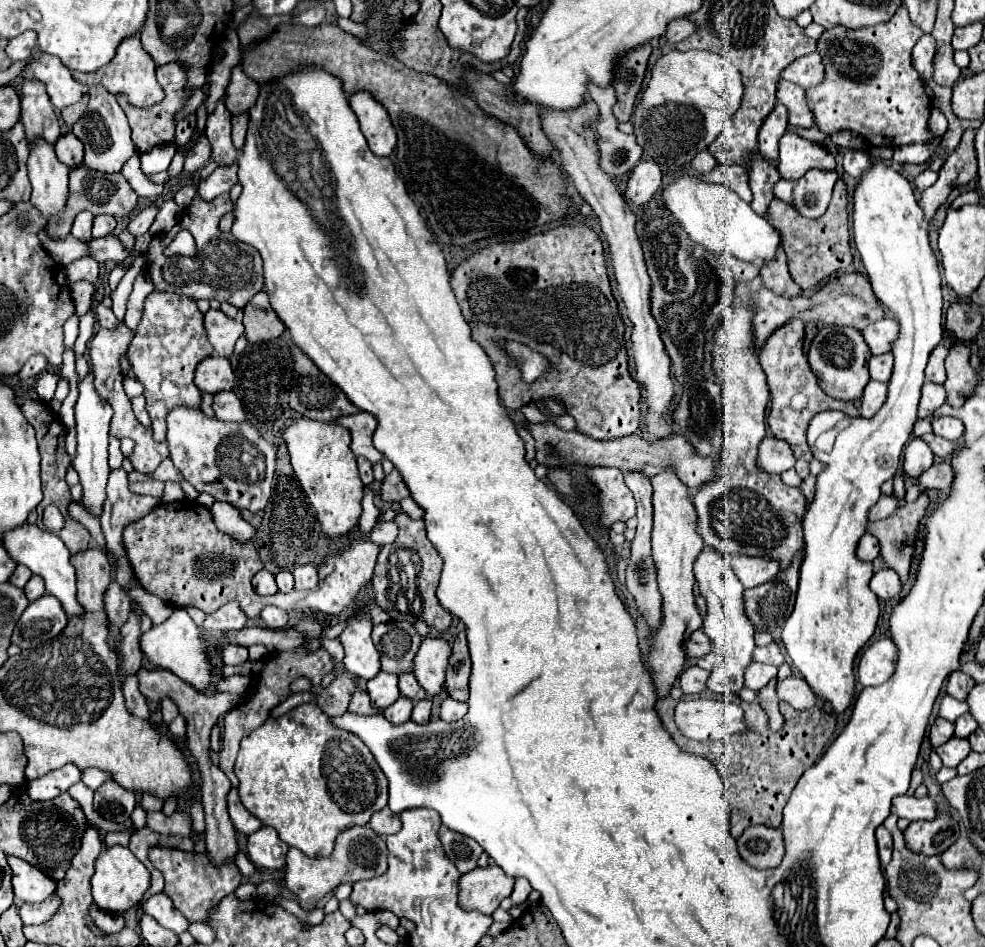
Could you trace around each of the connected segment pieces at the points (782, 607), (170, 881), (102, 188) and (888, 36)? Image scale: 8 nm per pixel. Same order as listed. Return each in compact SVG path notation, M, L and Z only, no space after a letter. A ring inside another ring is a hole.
M803 550L795 556L795 564L791 564L791 568L783 568L773 580L745 590L745 612L755 628L767 632L781 630L795 604L801 560Z
M153 846L149 848L149 860L153 868L157 868L165 876L165 890L175 908L189 920L189 922L209 922L209 910L219 904L219 900L231 892L237 890L241 884L241 872L239 868L231 864L213 864L207 854L197 854L195 850L185 852L179 848L165 848L165 846Z
M77 166L69 174L67 208L61 216L57 216L55 220L49 220L49 234L53 238L67 236L71 232L73 218L83 210L89 210L93 214L109 214L109 216L115 216L115 218L127 218L135 212L137 200L139 198L135 194L135 190L129 186L129 182L123 178L123 174L103 174L103 172L89 170L87 166Z
M899 8L887 24L879 24L873 28L829 28L821 34L817 40L817 52L821 54L823 66L825 66L825 80L817 84L815 88L807 88L807 104L815 116L815 126L825 132L833 134L839 130L851 130L865 140L869 140L873 146L889 146L899 148L907 144L927 144L935 136L929 130L929 110L931 100L925 94L925 84L921 76L915 72L911 64L911 50L915 42L923 36L915 24L911 24L907 16L907 8Z

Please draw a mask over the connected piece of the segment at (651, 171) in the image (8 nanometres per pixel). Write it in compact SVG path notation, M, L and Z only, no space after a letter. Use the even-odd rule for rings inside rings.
M643 160L639 166L633 168L627 188L623 192L623 198L631 206L645 206L653 198L653 194L659 190L661 178L663 174L659 164L655 164L655 160Z

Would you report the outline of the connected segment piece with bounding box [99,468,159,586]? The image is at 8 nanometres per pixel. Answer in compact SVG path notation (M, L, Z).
M117 468L117 470L111 470L109 474L109 484L107 484L107 500L103 504L103 514L99 516L101 520L101 528L103 528L103 534L105 534L105 540L107 540L107 548L111 554L115 554L117 558L117 572L115 572L115 578L121 586L129 586L135 576L133 576L133 568L129 564L129 558L127 558L127 552L125 552L125 546L123 546L123 528L127 524L131 524L133 520L139 520L141 516L145 516L147 512L151 512L151 508L155 508L159 504L159 498L151 498L151 496L137 496L133 494L129 488L127 488L129 480L127 480L127 472L123 468Z

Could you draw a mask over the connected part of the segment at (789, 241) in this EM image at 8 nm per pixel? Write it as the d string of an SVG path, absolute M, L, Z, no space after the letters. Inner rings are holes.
M837 180L831 204L827 212L817 218L809 220L799 216L791 204L785 204L783 200L771 200L769 210L767 210L767 220L771 222L773 228L779 230L783 238L783 250L787 254L789 262L789 272L791 278L803 288L811 290L831 274L847 268L853 262L851 256L851 246L849 246L849 226L847 226L847 196L845 196L845 182Z

